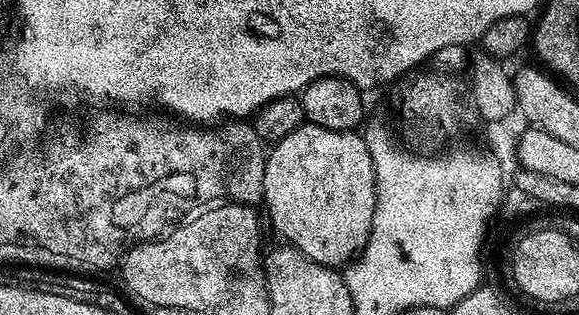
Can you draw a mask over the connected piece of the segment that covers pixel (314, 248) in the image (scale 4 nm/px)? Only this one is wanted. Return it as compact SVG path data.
M308 122L300 124L291 130L291 134L287 134L287 138L276 141L268 149L263 188L263 204L269 207L269 216L274 226L289 239L286 241L292 247L307 254L307 258L326 264L328 268L337 268L356 260L365 248L375 218L377 175L371 150L367 150L367 142L360 131L340 132Z

